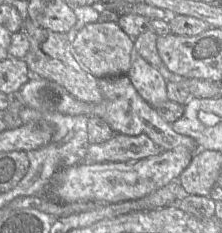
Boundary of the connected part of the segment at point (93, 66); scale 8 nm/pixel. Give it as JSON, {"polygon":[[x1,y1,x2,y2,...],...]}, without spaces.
{"polygon":[[117,22,90,23,72,34,73,51,79,62,97,79,126,76,134,57,135,42]]}

